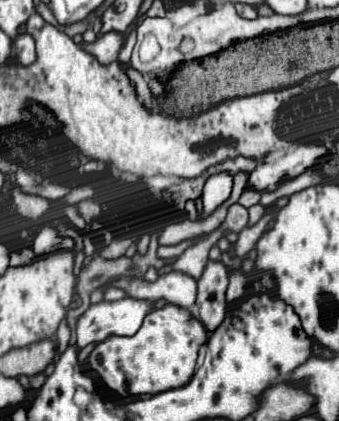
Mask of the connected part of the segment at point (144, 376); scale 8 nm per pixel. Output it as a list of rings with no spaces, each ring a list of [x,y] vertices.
[[[167,304],[164,309],[154,309],[148,313],[144,325],[134,337],[110,337],[98,343],[88,357],[88,363],[120,397],[156,395],[182,387],[192,379],[198,349],[206,341],[206,327],[188,309]]]

